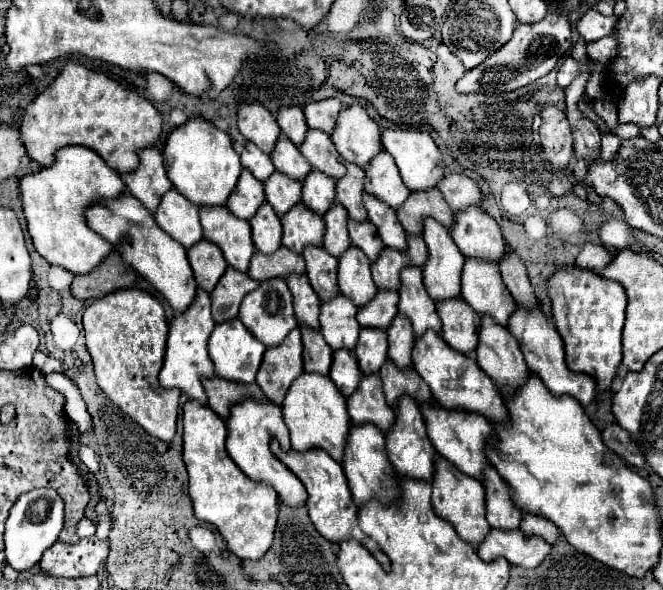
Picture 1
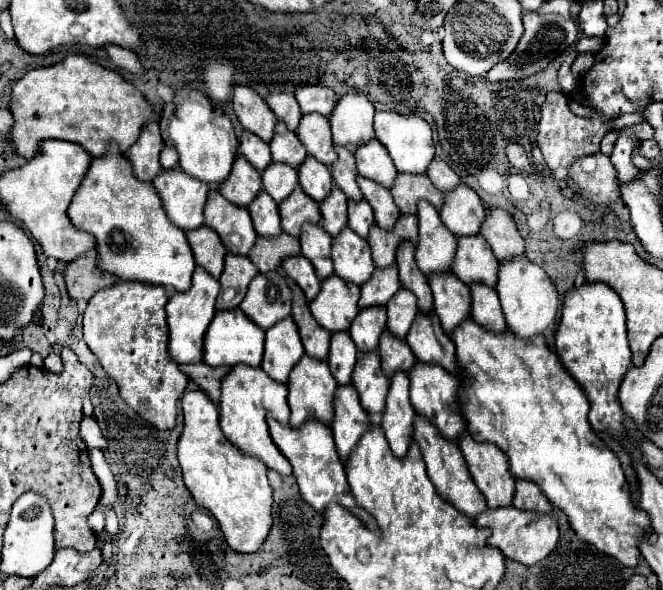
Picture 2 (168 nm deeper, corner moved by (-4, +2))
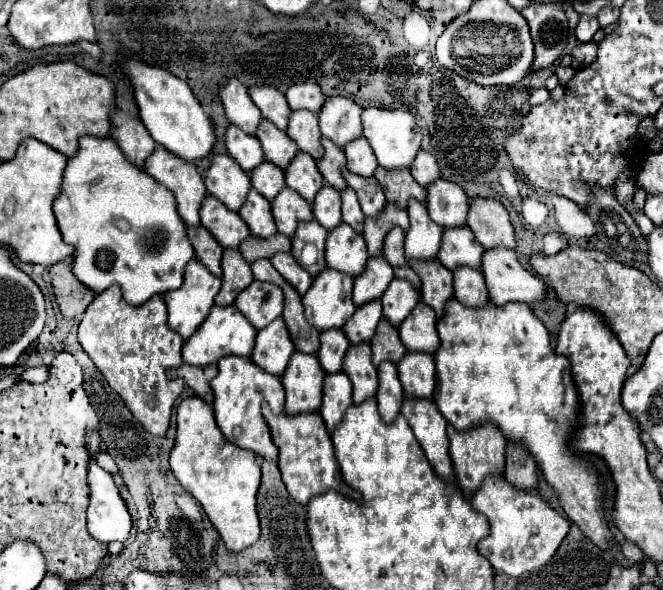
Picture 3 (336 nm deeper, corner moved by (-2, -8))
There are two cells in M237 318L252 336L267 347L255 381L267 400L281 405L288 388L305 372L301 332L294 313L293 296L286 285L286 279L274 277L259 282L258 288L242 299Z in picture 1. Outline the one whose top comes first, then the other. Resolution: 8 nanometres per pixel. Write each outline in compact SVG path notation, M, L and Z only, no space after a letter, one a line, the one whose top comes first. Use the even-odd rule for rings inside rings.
M282 277L259 282L258 288L242 299L237 318L266 347L277 347L293 328L299 327L294 313L293 296L286 285L286 279Z
M296 327L277 347L267 347L255 381L267 400L281 405L288 388L303 372L302 338Z

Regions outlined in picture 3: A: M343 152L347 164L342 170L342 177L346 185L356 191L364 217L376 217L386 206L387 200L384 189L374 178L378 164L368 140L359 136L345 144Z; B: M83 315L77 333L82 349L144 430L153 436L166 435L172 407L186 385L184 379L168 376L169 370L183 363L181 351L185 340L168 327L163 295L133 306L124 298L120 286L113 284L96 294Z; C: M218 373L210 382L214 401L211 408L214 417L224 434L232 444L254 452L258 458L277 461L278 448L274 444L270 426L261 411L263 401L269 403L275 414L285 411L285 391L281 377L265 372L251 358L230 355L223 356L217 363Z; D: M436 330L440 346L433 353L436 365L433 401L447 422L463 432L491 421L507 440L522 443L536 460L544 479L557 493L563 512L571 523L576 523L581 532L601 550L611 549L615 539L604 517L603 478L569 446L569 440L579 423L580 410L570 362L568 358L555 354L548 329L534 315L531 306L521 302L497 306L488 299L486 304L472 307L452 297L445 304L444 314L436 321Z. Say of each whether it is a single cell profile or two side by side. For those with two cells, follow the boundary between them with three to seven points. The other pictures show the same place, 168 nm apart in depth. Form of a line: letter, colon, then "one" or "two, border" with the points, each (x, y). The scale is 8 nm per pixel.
A: two, border (344, 167), (366, 177), (373, 176)
B: one
C: one
D: one

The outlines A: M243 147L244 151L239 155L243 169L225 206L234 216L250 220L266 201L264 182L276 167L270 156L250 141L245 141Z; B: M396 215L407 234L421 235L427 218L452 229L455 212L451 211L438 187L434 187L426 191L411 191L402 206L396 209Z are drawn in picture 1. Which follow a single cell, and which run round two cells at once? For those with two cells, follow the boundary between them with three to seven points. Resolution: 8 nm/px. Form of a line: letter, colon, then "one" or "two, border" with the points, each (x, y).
A: two, border (243, 168), (246, 167), (263, 183)
B: one

